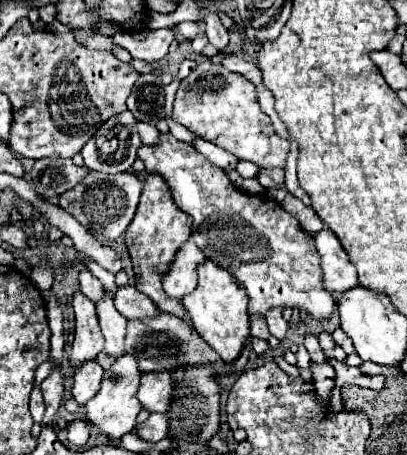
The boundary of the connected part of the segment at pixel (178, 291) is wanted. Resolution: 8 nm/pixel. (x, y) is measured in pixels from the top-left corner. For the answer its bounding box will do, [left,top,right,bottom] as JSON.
[163,239,205,301]

